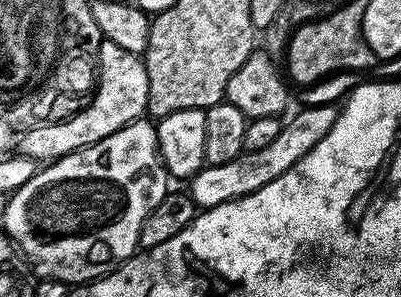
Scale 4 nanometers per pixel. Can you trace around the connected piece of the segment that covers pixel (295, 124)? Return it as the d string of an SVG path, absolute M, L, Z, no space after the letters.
M306 106L299 114L294 114L289 119L285 119L280 136L276 140L271 140L265 148L256 148L255 150L243 150L236 160L228 160L228 164L216 164L215 166L205 165L188 182L188 193L194 201L195 207L209 208L216 204L224 204L228 200L236 200L240 196L248 196L256 192L256 188L264 188L276 176L284 176L288 168L296 164L336 124L338 119L339 107L335 106Z

